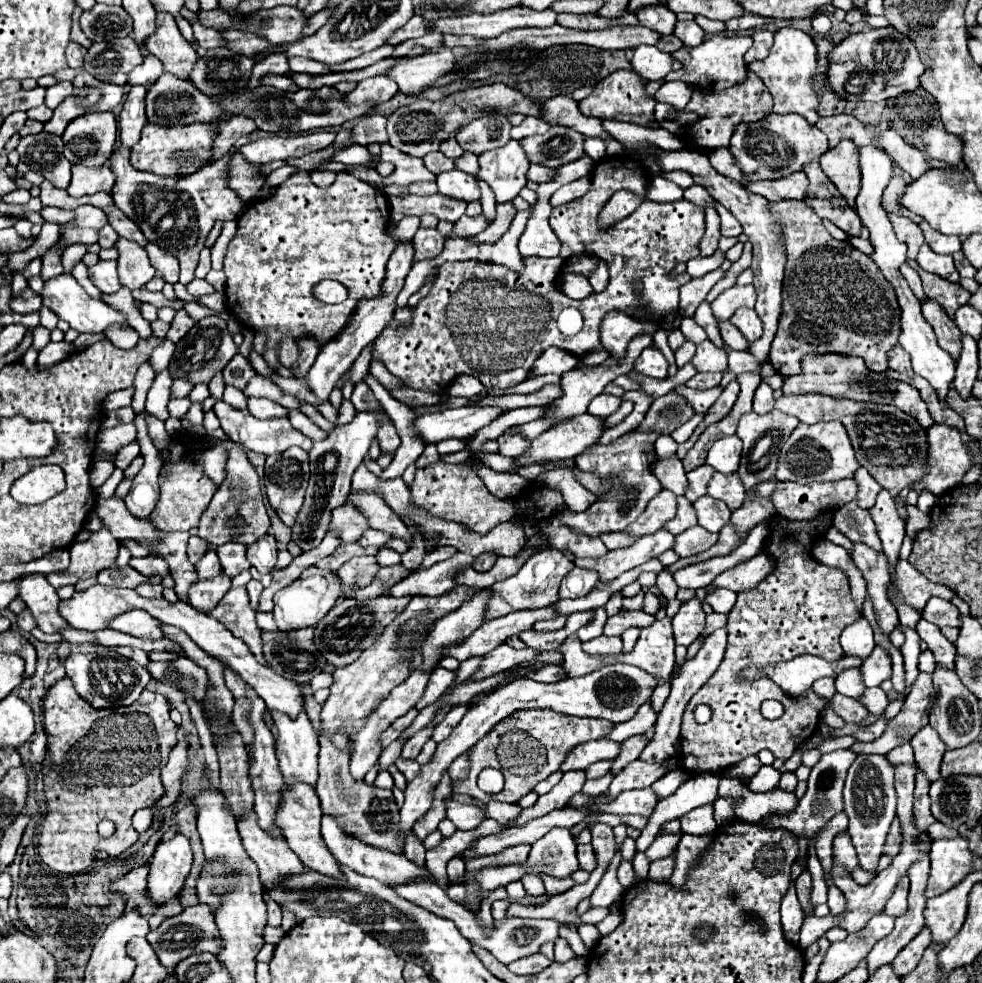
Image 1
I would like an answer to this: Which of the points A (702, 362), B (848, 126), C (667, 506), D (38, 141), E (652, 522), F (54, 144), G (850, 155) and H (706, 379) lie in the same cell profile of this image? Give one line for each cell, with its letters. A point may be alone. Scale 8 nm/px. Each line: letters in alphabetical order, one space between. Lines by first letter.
A
B
C E
D F
G
H

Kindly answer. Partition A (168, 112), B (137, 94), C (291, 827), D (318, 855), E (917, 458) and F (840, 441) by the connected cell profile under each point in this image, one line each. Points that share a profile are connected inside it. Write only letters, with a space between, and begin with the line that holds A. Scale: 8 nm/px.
A
B
C D
E
F

